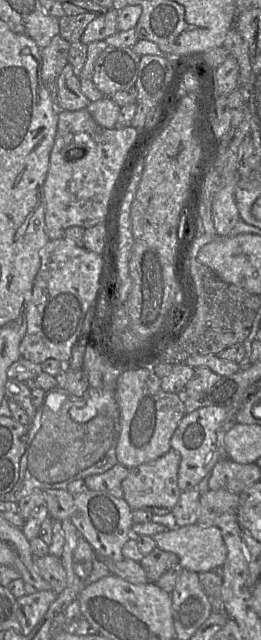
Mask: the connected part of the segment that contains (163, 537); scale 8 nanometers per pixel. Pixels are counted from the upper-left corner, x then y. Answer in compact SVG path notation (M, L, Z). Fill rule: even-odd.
M191 524L153 536L157 548L179 557L185 570L201 573L220 570L227 558L221 531L216 526Z

